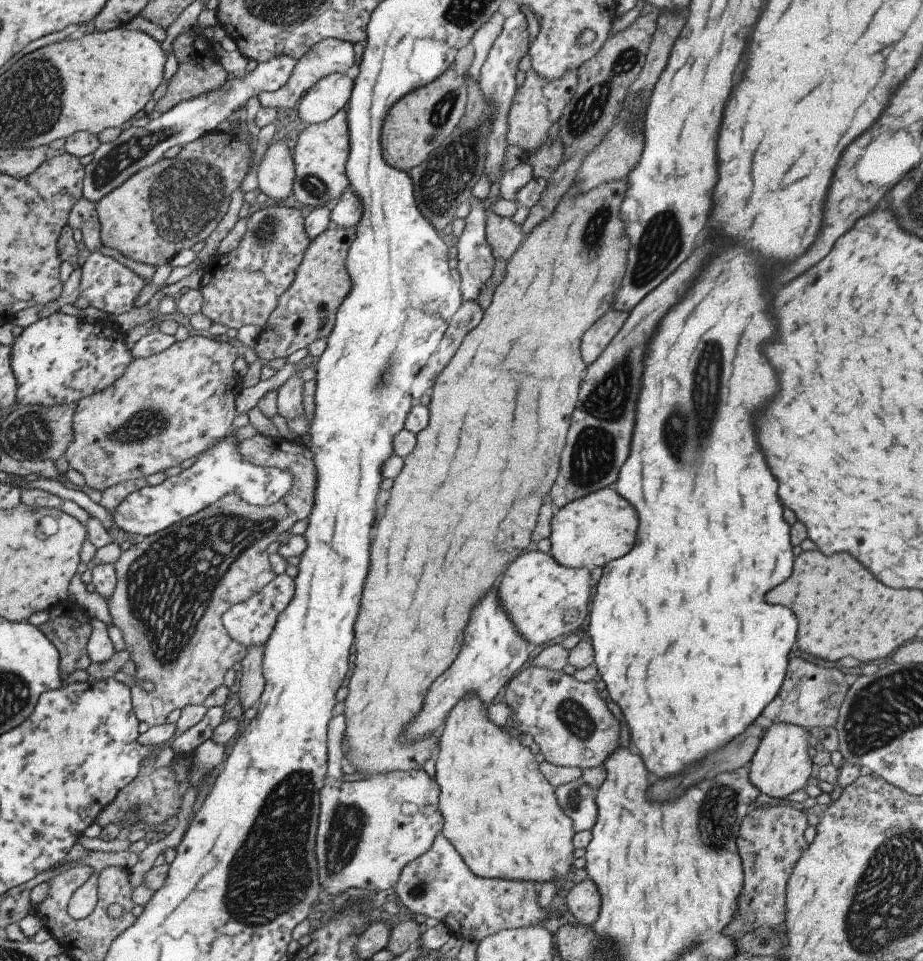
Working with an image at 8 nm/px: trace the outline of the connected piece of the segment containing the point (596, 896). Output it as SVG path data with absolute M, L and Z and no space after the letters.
M590 877L576 883L566 898L567 908L578 923L586 926L595 923L601 911L601 894L596 883Z

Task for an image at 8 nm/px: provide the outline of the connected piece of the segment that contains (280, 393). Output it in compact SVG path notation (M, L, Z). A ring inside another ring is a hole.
M299 370L277 390L277 413L288 421L304 414L302 393L305 382L298 376L301 372L302 370Z

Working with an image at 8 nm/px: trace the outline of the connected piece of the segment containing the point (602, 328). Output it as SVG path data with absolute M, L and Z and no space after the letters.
M610 310L586 330L582 344L580 344L580 352L587 366L604 352L610 341L624 326L629 314L628 311Z

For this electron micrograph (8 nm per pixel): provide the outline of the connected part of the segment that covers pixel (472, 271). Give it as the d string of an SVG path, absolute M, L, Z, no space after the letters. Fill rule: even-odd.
M471 198L471 211L465 218L466 227L459 237L457 269L461 276L461 297L477 300L486 281L492 276L495 258L486 238L486 215L482 202Z

